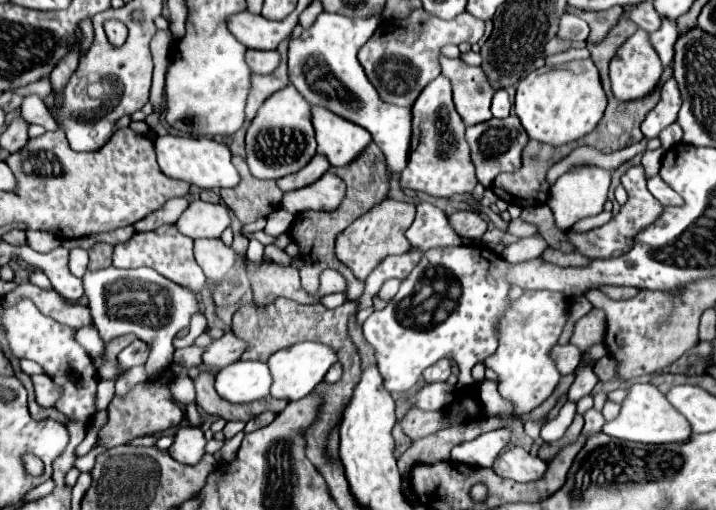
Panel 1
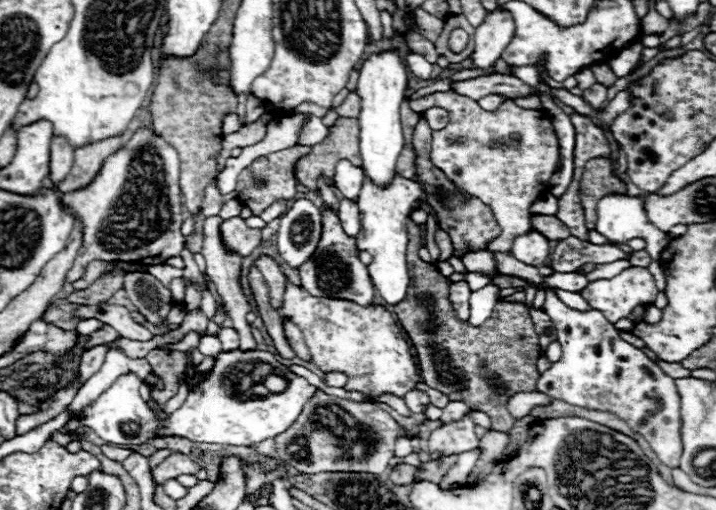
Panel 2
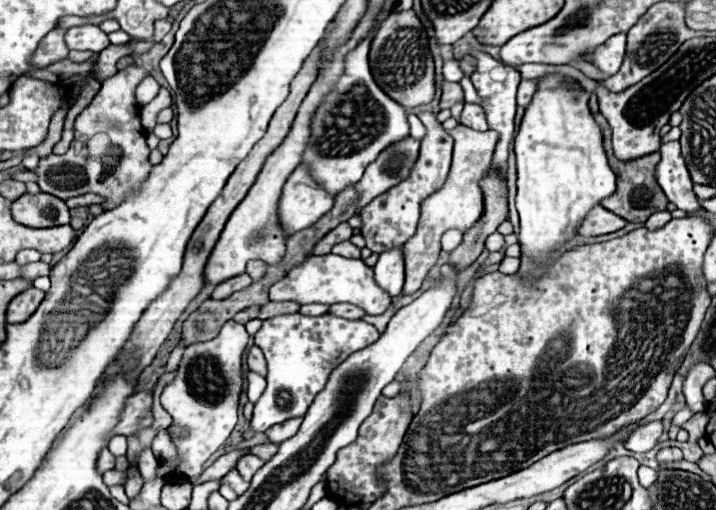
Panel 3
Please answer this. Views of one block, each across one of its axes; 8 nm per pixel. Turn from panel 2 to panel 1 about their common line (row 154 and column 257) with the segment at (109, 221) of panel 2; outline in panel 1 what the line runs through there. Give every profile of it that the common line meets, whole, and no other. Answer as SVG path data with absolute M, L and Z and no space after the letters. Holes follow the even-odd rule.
M288 84L282 90L270 94L270 98L264 100L254 120L250 122L246 130L246 162L252 176L276 180L302 170L314 154L316 142L310 122L310 104L292 84Z

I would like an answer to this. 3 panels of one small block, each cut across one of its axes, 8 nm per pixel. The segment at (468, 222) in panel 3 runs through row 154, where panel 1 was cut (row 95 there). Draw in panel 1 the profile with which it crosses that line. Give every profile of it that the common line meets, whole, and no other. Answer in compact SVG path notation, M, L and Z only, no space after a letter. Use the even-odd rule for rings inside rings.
M440 56L440 66L441 74L451 82L455 108L466 126L490 120L490 100L494 96L494 88L486 82L482 68L468 66L460 58L446 56Z

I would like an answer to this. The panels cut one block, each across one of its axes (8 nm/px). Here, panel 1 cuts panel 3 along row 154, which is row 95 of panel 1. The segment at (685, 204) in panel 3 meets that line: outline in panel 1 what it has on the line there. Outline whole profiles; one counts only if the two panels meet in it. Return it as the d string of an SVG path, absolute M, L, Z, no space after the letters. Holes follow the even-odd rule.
M670 78L662 86L662 98L660 98L660 102L654 106L654 110L648 112L646 120L642 122L642 134L646 138L656 138L666 126L670 126L672 122L676 122L680 106L682 106L682 98L680 98L678 84L676 84L674 78Z

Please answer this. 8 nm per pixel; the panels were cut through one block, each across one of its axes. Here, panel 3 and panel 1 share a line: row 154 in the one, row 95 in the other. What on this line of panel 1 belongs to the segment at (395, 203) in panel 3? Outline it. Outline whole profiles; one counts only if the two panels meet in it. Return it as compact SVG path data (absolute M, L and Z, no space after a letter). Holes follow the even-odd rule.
M444 76L434 78L412 106L412 148L408 166L400 174L400 186L444 198L470 194L478 180L464 130L466 126L452 102L450 80Z

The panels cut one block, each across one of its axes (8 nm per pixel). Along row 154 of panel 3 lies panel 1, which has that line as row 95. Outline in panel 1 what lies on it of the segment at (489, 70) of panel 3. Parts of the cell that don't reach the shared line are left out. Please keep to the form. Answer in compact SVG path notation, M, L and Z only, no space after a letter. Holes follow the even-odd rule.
M498 90L498 92L494 94L494 98L492 98L492 114L494 114L496 118L506 118L506 116L510 114L510 108L512 108L512 104L510 104L510 100L508 100L506 90Z

